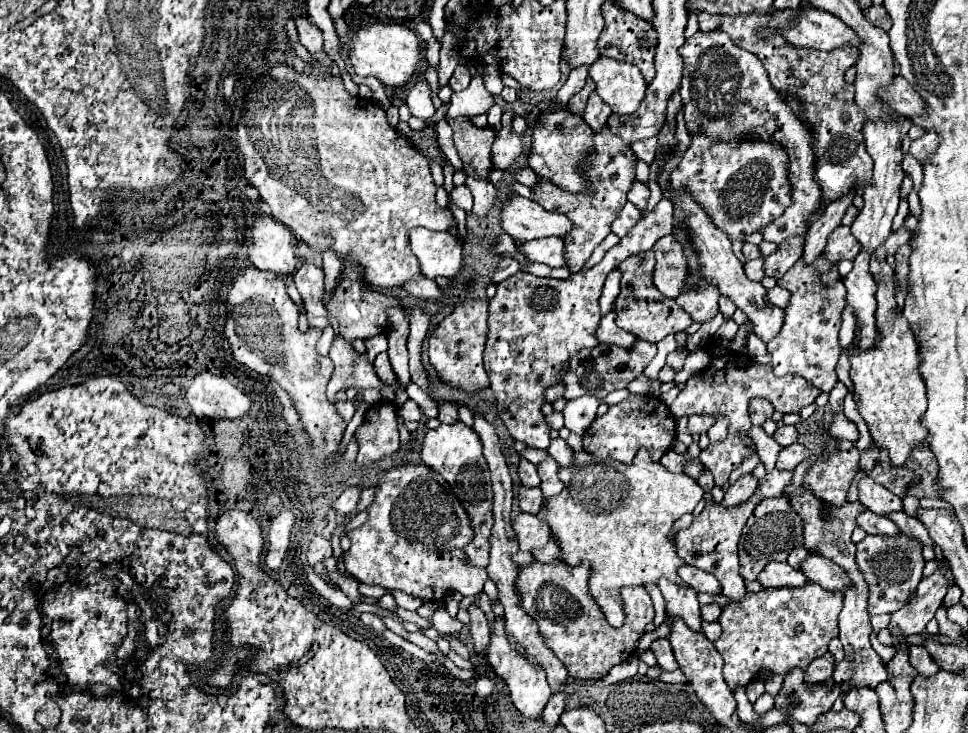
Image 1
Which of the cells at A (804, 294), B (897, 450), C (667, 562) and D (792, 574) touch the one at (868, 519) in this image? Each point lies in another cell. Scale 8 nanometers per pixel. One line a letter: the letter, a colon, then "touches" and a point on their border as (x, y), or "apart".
A: apart
B: apart
C: apart
D: apart

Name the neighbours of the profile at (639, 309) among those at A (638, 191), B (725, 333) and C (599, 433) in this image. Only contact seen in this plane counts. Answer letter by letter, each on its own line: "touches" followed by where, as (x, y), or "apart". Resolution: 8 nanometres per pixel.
A: apart
B: apart
C: apart

